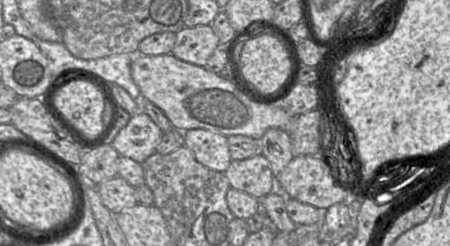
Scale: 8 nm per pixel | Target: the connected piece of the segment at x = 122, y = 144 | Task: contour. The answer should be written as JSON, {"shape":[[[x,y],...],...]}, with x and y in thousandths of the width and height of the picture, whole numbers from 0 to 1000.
{"shape":[[[311,447],[291,472],[284,504],[264,533],[247,589],[267,634],[318,663],[347,618],[360,541],[338,484]]]}

